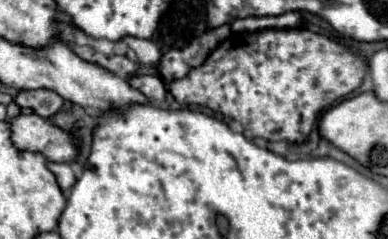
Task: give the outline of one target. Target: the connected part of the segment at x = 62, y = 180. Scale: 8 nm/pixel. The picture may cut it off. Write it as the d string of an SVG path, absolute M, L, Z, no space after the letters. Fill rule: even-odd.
M48 164L48 168L50 168L52 174L56 176L62 192L66 192L66 190L70 190L70 188L74 186L76 176L74 176L74 170L72 170L70 164Z

